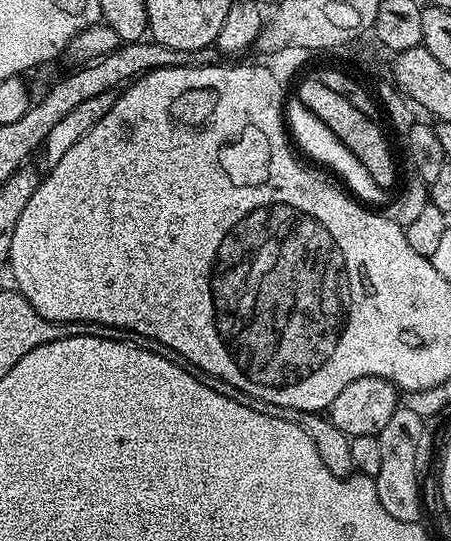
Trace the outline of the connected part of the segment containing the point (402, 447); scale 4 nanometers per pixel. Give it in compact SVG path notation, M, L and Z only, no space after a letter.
M400 408L393 412L393 420L377 435L381 444L381 472L374 478L377 500L385 512L396 520L419 522L423 514L423 498L419 495L419 441L425 433L425 418L415 410Z

